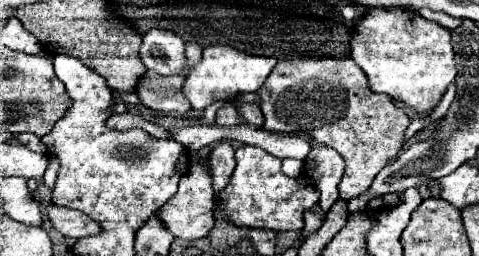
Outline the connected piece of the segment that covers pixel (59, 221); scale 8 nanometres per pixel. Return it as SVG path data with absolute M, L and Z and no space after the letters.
M55 204L49 206L49 220L57 232L75 240L81 240L85 236L95 236L101 232L101 226L91 216L77 210L59 208Z

